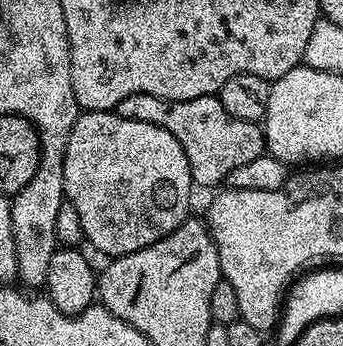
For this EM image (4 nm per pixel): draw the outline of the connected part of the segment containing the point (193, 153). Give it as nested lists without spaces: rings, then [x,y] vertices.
[[[135,94],[119,102],[114,113],[126,120],[138,120],[166,128],[166,132],[170,132],[170,136],[182,144],[182,152],[186,152],[192,180],[197,187],[219,187],[230,176],[230,172],[234,172],[234,168],[250,164],[250,160],[266,150],[263,129],[257,123],[230,116],[230,112],[222,108],[219,97],[211,94],[198,96],[194,100],[166,100],[149,94]]]

